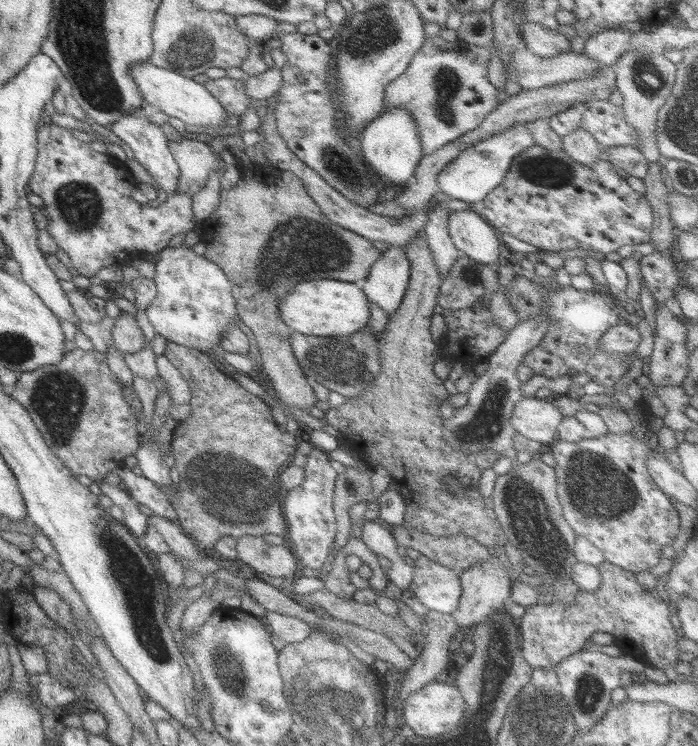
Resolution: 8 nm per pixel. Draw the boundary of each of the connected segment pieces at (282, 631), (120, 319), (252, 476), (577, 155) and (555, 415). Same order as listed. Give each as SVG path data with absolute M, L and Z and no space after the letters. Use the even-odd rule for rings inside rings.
M265 611L265 622L267 622L269 633L283 643L302 642L312 632L305 622L275 612Z
M120 311L120 315L114 318L113 326L110 328L112 346L122 356L137 352L144 343L135 321L135 317L129 313Z
M166 341L162 355L180 372L191 394L189 416L177 422L170 440L178 480L174 485L176 492L168 496L168 501L177 516L176 524L200 552L214 550L214 544L223 536L283 536L288 526L280 504L287 490L280 485L278 475L294 456L298 437L280 432L263 400L244 390L230 374L219 371L211 363L210 355L169 341Z
M573 130L561 140L562 150L577 164L591 166L595 160L602 158L597 142L583 130Z
M524 396L515 402L509 416L509 422L514 432L534 440L539 444L550 445L556 438L556 426L563 416L553 406L550 399L536 399L534 396Z

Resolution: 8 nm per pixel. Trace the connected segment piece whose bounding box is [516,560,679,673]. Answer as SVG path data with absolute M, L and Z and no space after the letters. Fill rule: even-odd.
M605 560L596 567L602 578L599 587L592 592L577 592L577 597L573 599L571 605L563 605L563 603L553 600L551 604L537 602L535 605L525 608L523 615L516 620L520 633L521 658L525 660L525 663L532 670L552 669L563 658L567 658L567 656L578 652L579 649L583 649L584 644L589 642L590 635L594 632L602 632L613 636L612 644L620 649L623 656L634 656L646 665L663 673L667 668L675 667L678 662L677 636L679 633L669 621L668 604L659 599L659 595L655 590L647 591L639 586L633 573L627 572L627 570L623 570L618 566L613 566Z

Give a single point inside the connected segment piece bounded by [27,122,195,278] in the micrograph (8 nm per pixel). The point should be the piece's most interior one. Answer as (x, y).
(92, 218)

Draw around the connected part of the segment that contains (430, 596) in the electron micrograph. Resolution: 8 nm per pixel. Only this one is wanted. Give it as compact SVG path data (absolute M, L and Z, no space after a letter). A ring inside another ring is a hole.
M420 555L413 560L412 581L408 588L427 611L453 615L459 601L459 595L461 595L458 573L457 570L447 568Z

